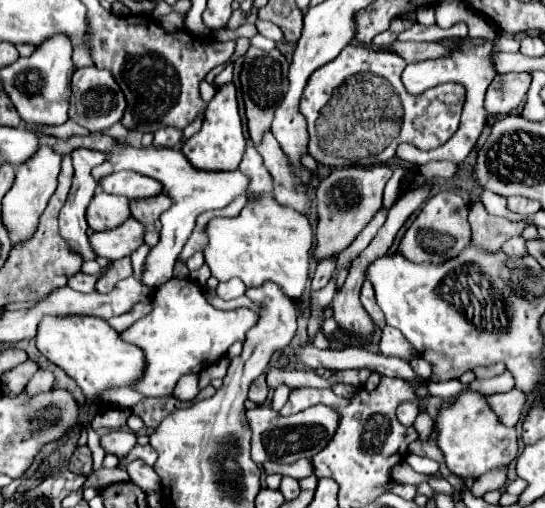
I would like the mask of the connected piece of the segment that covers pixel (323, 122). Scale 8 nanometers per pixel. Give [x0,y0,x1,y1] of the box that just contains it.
[300,46,464,168]

